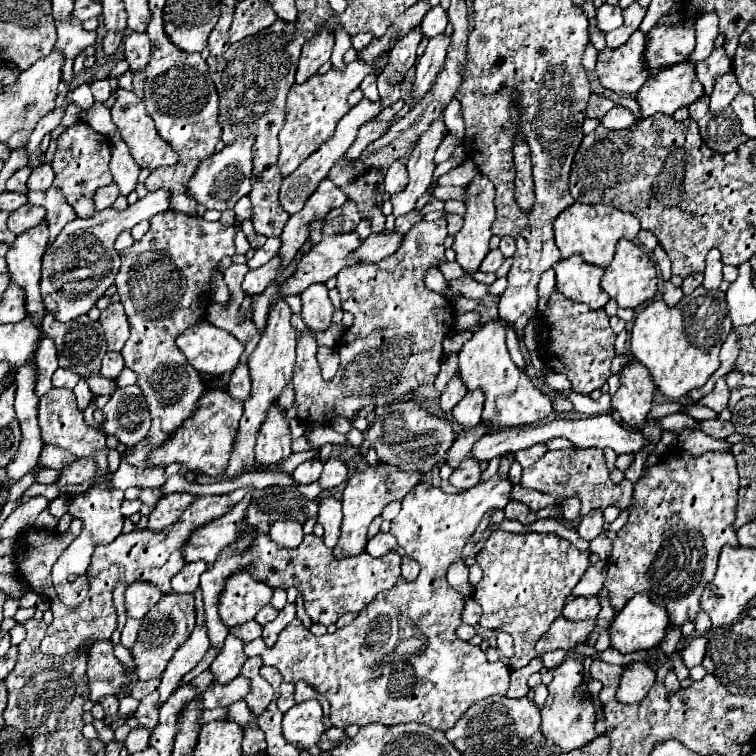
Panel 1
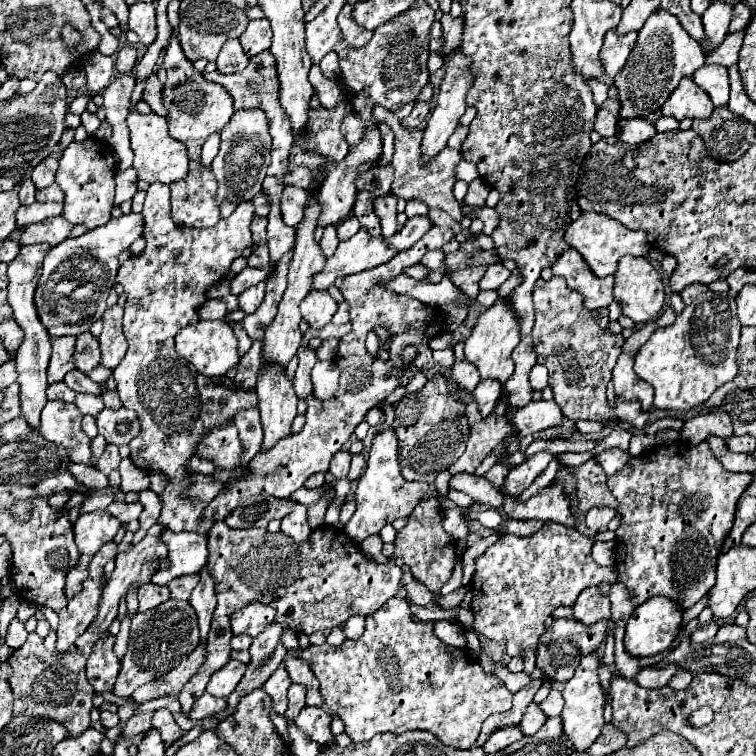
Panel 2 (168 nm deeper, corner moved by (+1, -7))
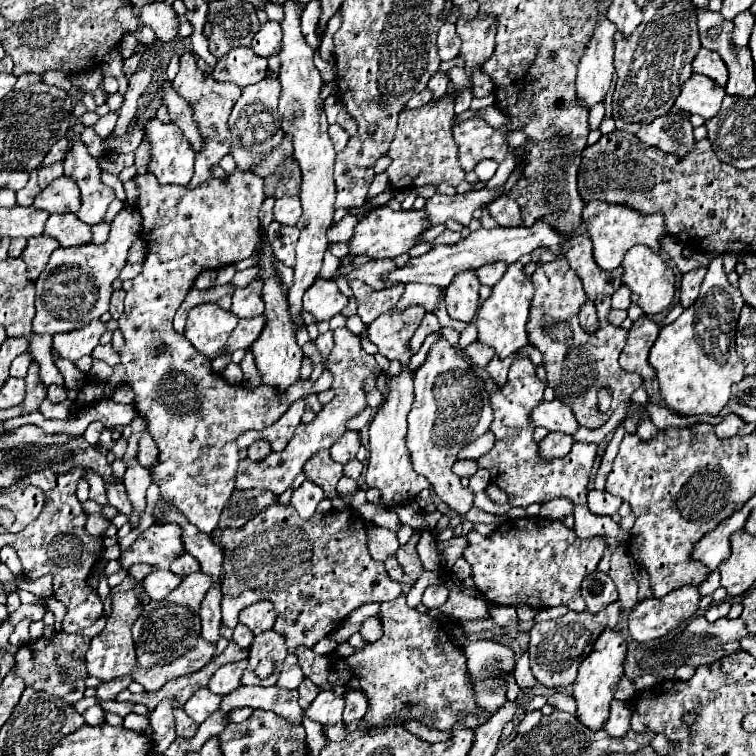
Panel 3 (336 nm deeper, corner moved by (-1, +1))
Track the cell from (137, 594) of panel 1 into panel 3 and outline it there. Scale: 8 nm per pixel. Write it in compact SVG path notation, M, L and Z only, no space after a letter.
M153 571L143 579L143 587L153 601L165 599L183 579L171 571Z

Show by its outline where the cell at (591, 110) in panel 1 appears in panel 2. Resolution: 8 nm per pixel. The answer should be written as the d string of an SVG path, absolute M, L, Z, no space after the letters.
M599 109L595 117L595 131L601 137L613 137L617 129L617 117L611 115L607 109Z

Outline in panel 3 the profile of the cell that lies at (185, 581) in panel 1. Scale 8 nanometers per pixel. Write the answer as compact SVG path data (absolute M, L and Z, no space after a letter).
M189 553L181 555L181 559L177 559L173 565L171 565L171 571L175 575L181 575L181 577L187 577L187 575L193 575L199 571L199 563L197 559L193 559Z

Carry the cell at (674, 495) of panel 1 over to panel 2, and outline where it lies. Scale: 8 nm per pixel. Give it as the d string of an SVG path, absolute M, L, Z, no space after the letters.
M707 441L699 443L699 445L687 445L687 443L673 443L669 447L661 445L661 447L655 447L653 451L641 455L641 457L635 457L631 463L627 463L623 469L619 469L615 475L611 475L607 479L607 487L609 491L613 493L613 497L619 501L619 511L621 511L621 525L619 529L615 531L617 533L617 559L615 559L615 569L617 569L617 575L619 575L619 581L623 581L631 591L633 591L633 601L637 605L645 603L647 599L651 597L657 597L657 595L663 595L663 597L669 597L673 601L679 601L683 607L693 607L701 597L705 597L713 585L715 585L715 565L717 565L717 557L721 553L721 543L723 539L727 537L727 531L731 529L731 523L733 523L733 515L735 515L735 505L741 497L741 493L749 487L749 483L753 481L753 475L751 473L731 473L727 471L713 455L711 447Z

